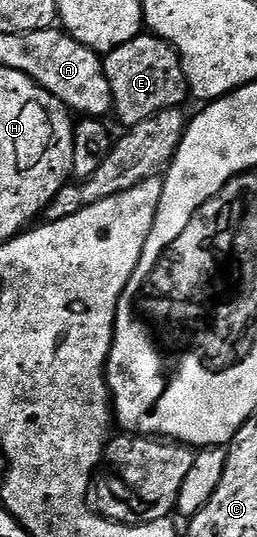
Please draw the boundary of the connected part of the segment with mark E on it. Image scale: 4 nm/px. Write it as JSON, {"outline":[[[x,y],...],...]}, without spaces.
{"outline":[[[142,32],[134,40],[114,48],[103,55],[106,80],[110,80],[110,92],[114,118],[127,128],[142,124],[150,116],[163,110],[183,107],[184,97],[189,97],[188,81],[180,63],[180,54],[166,40],[151,32]]]}

